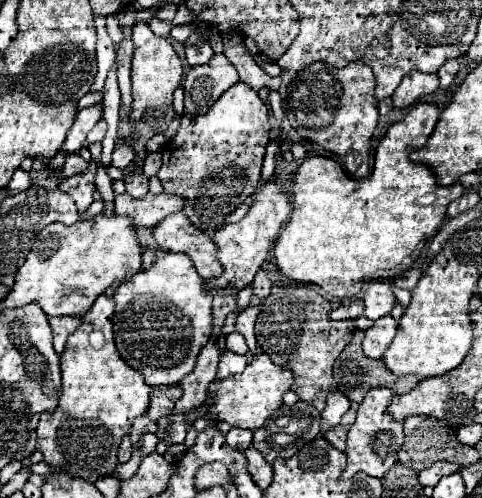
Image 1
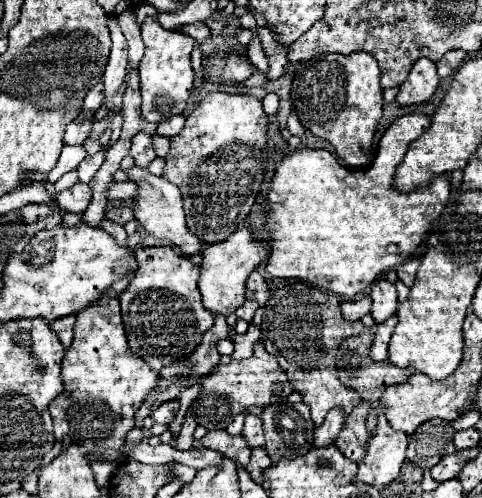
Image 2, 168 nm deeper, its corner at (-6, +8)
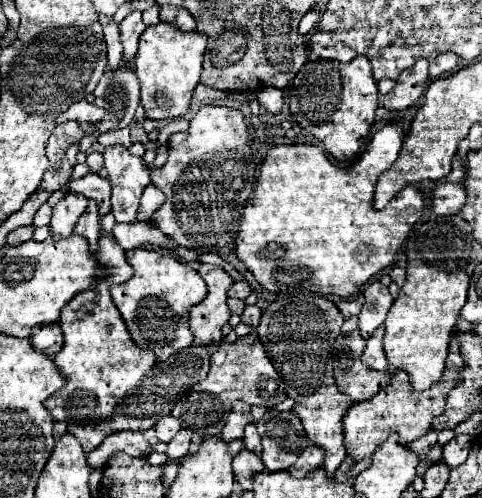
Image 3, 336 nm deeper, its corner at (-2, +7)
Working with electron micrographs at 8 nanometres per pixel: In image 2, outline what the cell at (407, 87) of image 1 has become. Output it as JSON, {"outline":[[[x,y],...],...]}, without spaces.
{"outline":[[[420,58],[412,66],[406,82],[400,86],[396,102],[400,106],[422,104],[436,92],[438,82],[440,82],[440,78],[438,78],[438,72],[436,72],[436,64],[428,58]]]}

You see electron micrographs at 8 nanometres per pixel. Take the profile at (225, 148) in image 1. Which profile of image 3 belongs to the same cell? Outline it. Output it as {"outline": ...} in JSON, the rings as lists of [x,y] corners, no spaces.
{"outline":[[[202,105],[198,113],[190,119],[188,131],[178,131],[170,135],[168,149],[170,155],[164,167],[150,169],[152,183],[166,195],[166,203],[154,213],[154,221],[160,231],[172,237],[178,245],[200,253],[220,251],[224,245],[234,243],[238,237],[240,217],[256,183],[254,153],[248,145],[248,127],[244,123],[244,113],[228,107]]]}

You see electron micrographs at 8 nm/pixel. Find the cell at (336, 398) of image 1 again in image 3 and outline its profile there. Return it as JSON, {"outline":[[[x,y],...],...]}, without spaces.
{"outline":[[[310,445],[302,451],[302,455],[298,457],[298,461],[288,469],[294,477],[306,477],[312,469],[316,469],[318,465],[322,465],[324,461],[324,451],[318,445]]]}

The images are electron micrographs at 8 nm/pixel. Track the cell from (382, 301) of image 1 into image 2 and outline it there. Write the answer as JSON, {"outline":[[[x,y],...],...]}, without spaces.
{"outline":[[[378,280],[374,286],[372,286],[372,318],[376,324],[382,324],[384,320],[388,320],[394,312],[396,312],[396,306],[398,306],[398,300],[396,300],[396,288],[392,282],[388,280]]]}

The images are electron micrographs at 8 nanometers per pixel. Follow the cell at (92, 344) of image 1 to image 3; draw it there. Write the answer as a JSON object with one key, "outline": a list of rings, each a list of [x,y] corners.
{"outline":[[[100,235],[100,243],[98,243],[98,261],[102,265],[106,265],[110,269],[108,277],[98,281],[96,287],[78,293],[64,309],[60,315],[60,327],[64,331],[64,347],[60,353],[54,355],[54,363],[56,367],[62,371],[62,375],[66,377],[66,385],[64,389],[60,389],[58,393],[54,393],[52,397],[48,397],[44,401],[46,411],[52,415],[54,421],[66,421],[68,425],[94,425],[100,421],[106,421],[114,415],[114,411],[118,409],[122,397],[138,385],[138,381],[152,369],[152,365],[156,363],[156,357],[152,351],[140,351],[134,341],[130,339],[130,333],[126,331],[126,325],[116,309],[116,305],[110,299],[110,287],[114,283],[124,283],[132,277],[132,265],[128,265],[126,261],[126,253],[124,249],[116,243],[114,237],[110,235]]]}

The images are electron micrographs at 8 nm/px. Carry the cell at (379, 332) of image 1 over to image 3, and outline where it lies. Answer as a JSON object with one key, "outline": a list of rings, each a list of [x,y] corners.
{"outline":[[[380,325],[380,329],[376,329],[376,333],[372,333],[372,337],[366,341],[366,349],[362,353],[362,363],[376,371],[388,371],[386,353],[382,347],[382,335],[384,335],[384,327]]]}

